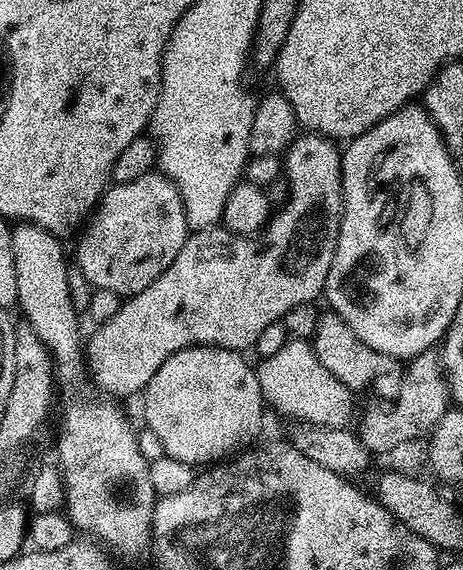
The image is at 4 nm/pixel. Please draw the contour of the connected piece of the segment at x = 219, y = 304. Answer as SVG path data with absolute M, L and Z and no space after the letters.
M305 132L303 135L297 136L296 140L288 146L286 156L283 158L286 182L288 184L287 201L279 206L278 211L273 212L268 224L259 233L251 237L243 237L237 233L231 233L229 229L223 227L201 229L193 232L188 240L185 241L182 251L178 251L174 263L170 263L170 267L166 267L166 271L162 271L162 275L158 275L158 279L154 279L154 283L150 283L150 287L146 287L146 291L135 293L132 297L127 298L121 304L118 315L106 319L106 323L97 325L91 330L93 332L92 338L89 341L87 338L86 341L86 369L90 374L91 384L99 392L113 399L132 397L135 393L136 396L143 394L147 384L150 383L150 379L154 378L154 373L158 371L166 359L170 359L176 352L195 345L212 345L237 351L251 350L255 346L258 335L262 335L262 330L265 327L270 327L270 323L283 321L286 311L291 311L292 308L298 307L298 303L315 302L317 300L316 296L319 298L323 294L326 275L330 275L330 263L334 263L334 251L338 247L340 220L344 214L341 156L342 153L338 148L337 142L327 137L322 137L319 133Z

